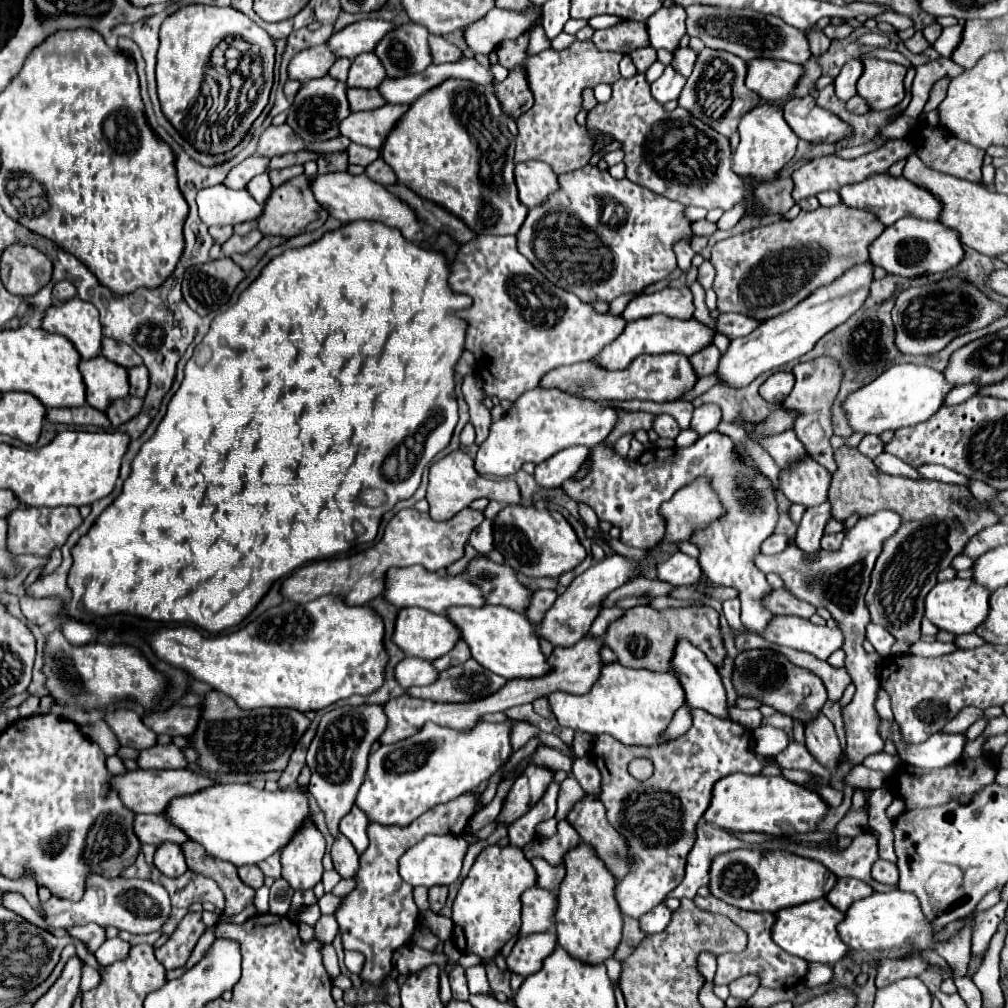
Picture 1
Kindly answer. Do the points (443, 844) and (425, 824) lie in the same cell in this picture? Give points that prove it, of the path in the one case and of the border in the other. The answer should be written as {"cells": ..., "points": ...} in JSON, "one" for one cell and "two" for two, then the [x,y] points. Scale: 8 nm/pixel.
{"cells":"two","points":[[415,887],[406,883],[400,877],[400,857],[410,847],[417,845],[418,841],[424,839],[425,836],[431,834],[463,834]]}

